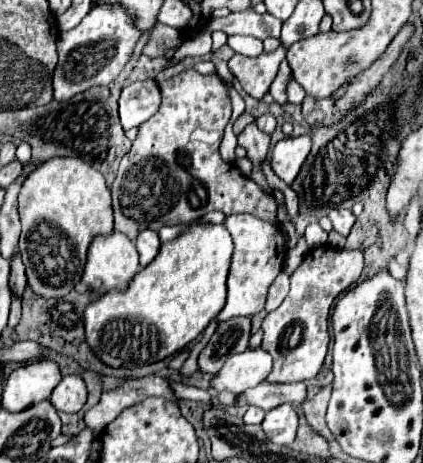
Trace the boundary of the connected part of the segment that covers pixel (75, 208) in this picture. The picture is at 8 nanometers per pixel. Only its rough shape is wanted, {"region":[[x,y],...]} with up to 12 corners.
{"region":[[47,159],[23,181],[29,287],[65,297],[113,233],[101,171]]}

